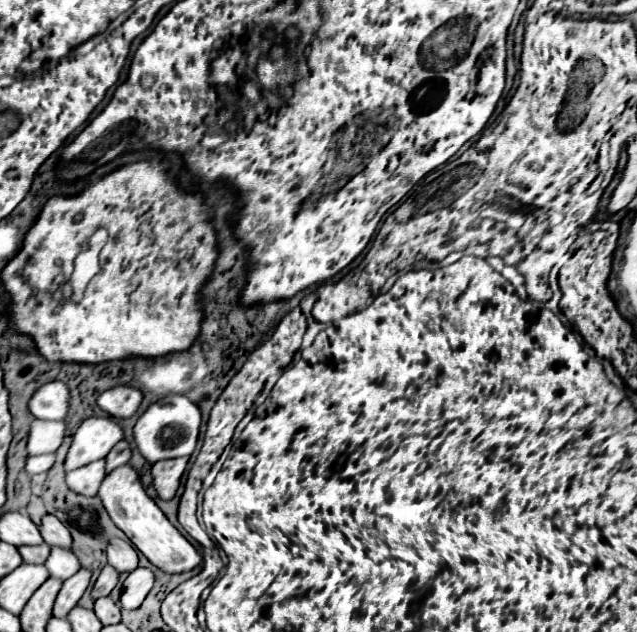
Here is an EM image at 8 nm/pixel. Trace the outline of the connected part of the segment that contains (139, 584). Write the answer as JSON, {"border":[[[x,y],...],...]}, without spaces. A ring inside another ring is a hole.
{"border":[[[135,568],[123,582],[123,592],[121,592],[123,608],[127,610],[139,608],[147,598],[153,582],[155,582],[155,576],[149,568]]]}

